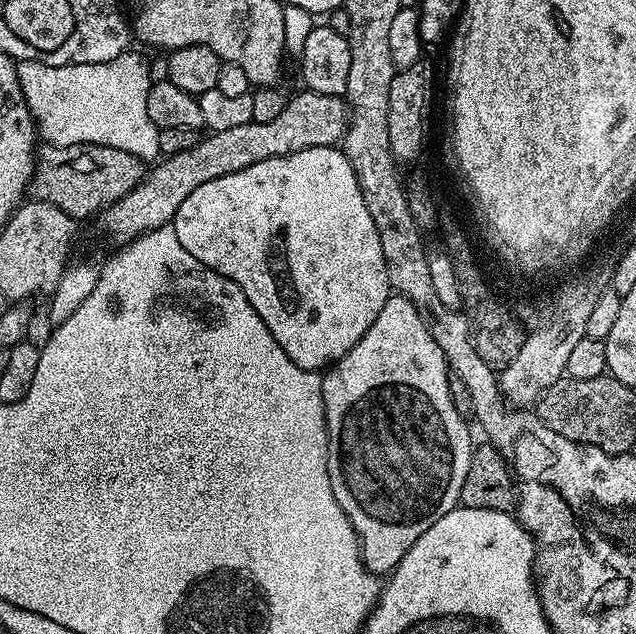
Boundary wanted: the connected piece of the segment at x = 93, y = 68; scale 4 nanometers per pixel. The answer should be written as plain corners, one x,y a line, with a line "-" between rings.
134,52
115,56
106,62
73,62
69,66
52,66
42,62
17,62
17,75
23,88
23,96
36,122
40,137
50,146
110,146
123,148
142,160
156,159
161,154
158,128
147,116
147,96
151,85
149,66

